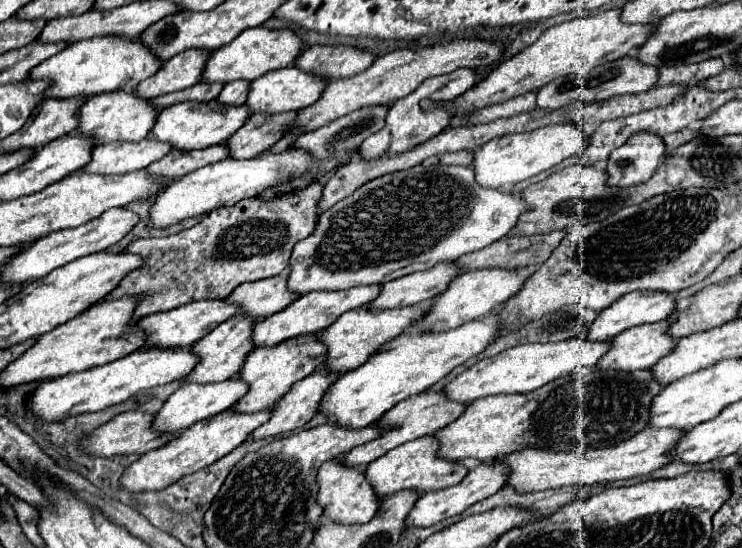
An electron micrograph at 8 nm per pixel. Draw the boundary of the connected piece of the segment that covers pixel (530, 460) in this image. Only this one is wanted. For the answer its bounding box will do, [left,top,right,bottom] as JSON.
[502,426,684,492]

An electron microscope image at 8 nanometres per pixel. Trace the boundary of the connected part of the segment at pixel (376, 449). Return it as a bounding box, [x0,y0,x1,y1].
[342,390,466,468]

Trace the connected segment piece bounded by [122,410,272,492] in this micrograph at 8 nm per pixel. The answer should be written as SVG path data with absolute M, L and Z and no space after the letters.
M234 410L220 412L212 418L206 418L202 422L196 422L194 426L186 428L184 434L174 438L174 442L168 442L164 448L146 452L138 462L134 462L122 476L122 486L130 492L140 490L162 490L182 476L194 474L200 468L206 468L220 460L222 456L230 454L236 446L240 446L258 426L262 426L272 416L272 410L260 410L250 414L240 414Z

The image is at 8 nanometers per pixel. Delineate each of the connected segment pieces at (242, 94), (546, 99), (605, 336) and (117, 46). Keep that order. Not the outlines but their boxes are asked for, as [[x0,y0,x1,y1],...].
[[218,80,250,106],[538,56,658,110],[588,290,676,340],[30,38,160,98]]

